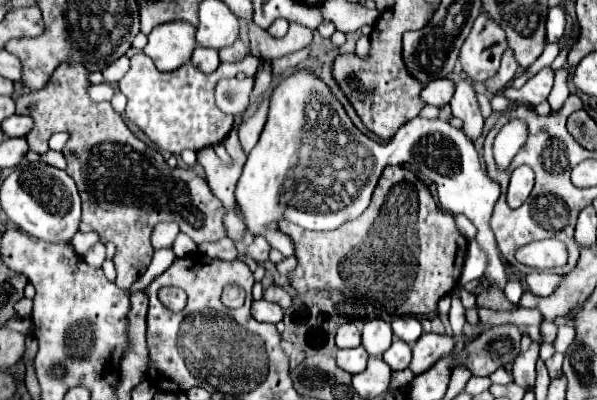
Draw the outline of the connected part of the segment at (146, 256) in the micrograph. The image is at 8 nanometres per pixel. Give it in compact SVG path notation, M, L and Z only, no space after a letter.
M62 62L54 70L46 88L36 92L26 92L16 100L16 114L24 114L34 120L34 126L26 136L28 146L34 152L46 152L48 136L52 136L54 132L70 132L70 140L64 144L62 154L68 162L66 172L74 178L82 198L80 224L104 224L104 238L114 242L116 246L116 258L114 258L114 266L118 272L116 284L122 290L128 290L140 278L140 274L144 274L150 266L154 254L154 248L150 244L150 232L158 222L176 222L180 226L180 232L190 236L196 244L218 242L226 236L226 226L224 226L226 208L212 194L204 178L196 176L192 170L170 168L158 150L138 140L124 124L122 116L116 114L108 102L96 104L88 100L86 96L88 84L90 84L88 70L80 62Z

